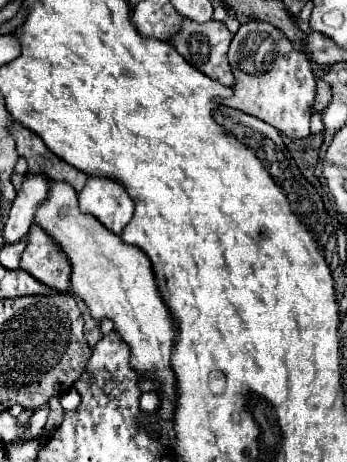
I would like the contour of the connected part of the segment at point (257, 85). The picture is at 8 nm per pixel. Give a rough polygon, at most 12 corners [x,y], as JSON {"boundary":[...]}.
{"boundary":[[242,23],[220,103],[310,135],[312,61],[280,29]]}

